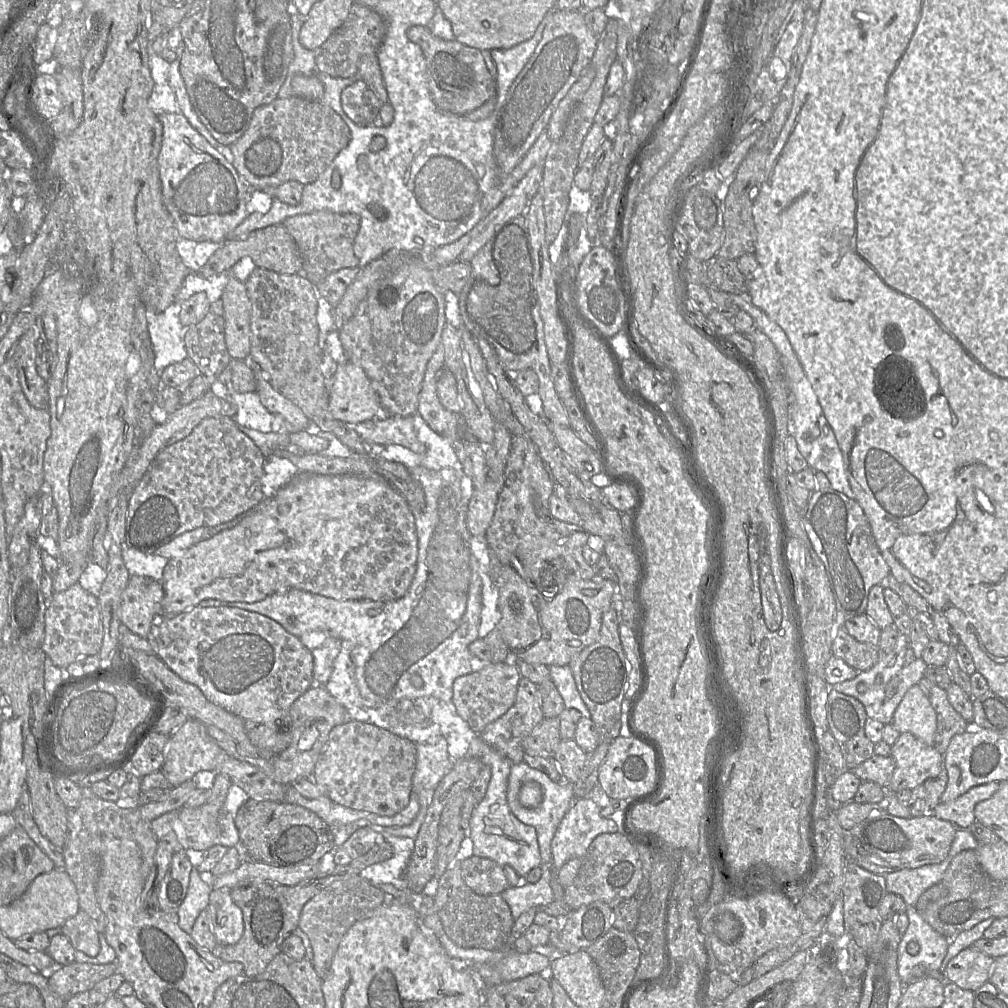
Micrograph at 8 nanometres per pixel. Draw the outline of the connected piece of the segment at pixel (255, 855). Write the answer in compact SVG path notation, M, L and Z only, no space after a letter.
M250 798L238 809L234 822L247 859L275 867L312 864L335 847L333 833L323 819L302 806L286 801Z

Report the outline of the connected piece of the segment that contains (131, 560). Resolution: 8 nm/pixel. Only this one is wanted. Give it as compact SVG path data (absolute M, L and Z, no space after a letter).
M126 542L121 546L124 564L131 576L146 576L161 581L169 559L156 554L143 553L129 547Z

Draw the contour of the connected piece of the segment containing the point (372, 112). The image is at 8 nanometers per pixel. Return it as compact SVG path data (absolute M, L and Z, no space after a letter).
M359 80L341 93L341 105L345 114L359 126L372 126L379 117L382 103L376 94Z

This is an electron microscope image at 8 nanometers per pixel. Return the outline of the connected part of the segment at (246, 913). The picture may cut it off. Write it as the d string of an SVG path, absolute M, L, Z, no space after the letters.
M386 841L375 845L366 854L345 865L336 867L323 874L316 874L297 885L282 885L265 880L245 880L230 890L234 903L243 914L244 931L241 939L234 945L218 946L216 954L226 962L239 962L243 965L243 974L254 977L263 973L268 964L282 952L282 944L299 927L299 920L305 904L321 890L331 884L346 880L370 865L391 858L393 848Z

